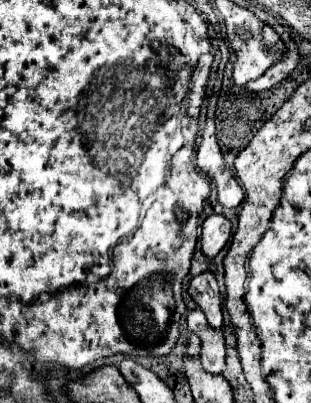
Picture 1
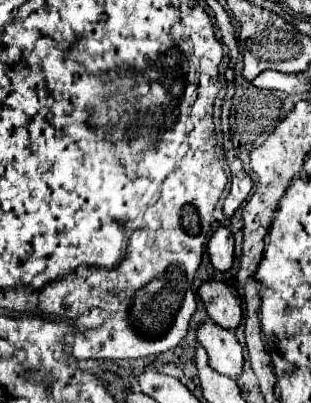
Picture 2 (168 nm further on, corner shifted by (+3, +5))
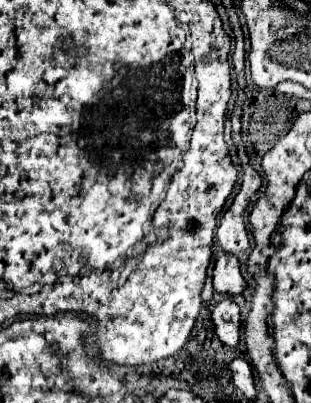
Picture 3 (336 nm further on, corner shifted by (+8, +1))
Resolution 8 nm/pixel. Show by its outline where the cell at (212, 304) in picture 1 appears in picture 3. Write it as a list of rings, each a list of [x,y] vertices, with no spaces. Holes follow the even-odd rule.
[[[222,299],[216,303],[212,309],[212,319],[216,325],[216,333],[222,343],[228,347],[238,347],[240,341],[240,329],[242,329],[242,319],[240,319],[240,309],[232,299]]]

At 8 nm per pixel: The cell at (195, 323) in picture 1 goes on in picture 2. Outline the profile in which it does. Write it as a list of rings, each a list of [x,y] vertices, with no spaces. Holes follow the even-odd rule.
[[[203,321],[195,333],[197,341],[209,355],[209,365],[213,371],[235,379],[243,367],[243,349],[235,337],[235,331],[219,327],[213,321]]]

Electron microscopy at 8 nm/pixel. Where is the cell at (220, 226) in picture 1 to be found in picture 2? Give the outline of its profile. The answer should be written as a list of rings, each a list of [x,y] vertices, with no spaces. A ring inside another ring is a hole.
[[[221,225],[209,239],[207,243],[207,253],[209,253],[209,259],[213,263],[215,269],[219,271],[227,271],[233,263],[233,247],[235,241],[233,241],[233,235],[231,235],[231,229]]]

